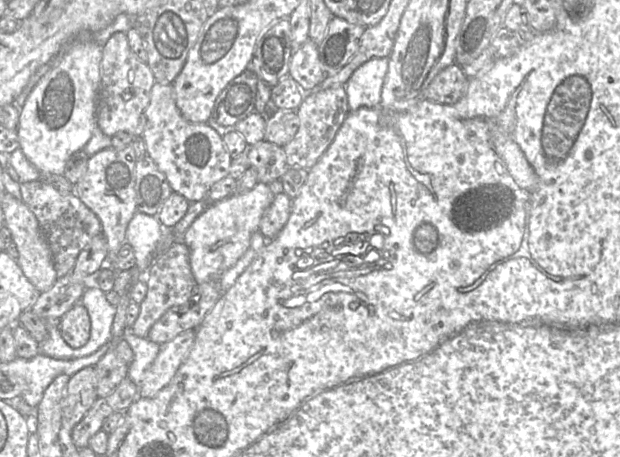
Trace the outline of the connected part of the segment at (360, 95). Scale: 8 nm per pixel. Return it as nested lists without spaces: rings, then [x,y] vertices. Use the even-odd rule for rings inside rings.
[[[389,57],[372,58],[358,67],[345,84],[350,112],[380,105]]]

